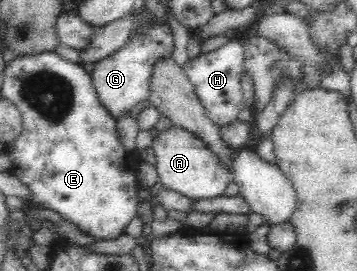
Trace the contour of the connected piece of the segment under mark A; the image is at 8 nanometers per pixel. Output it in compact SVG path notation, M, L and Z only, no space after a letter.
M174 124L156 134L151 148L155 152L160 184L190 199L211 199L222 195L224 189L233 181L228 166L221 164L208 145L194 133Z

